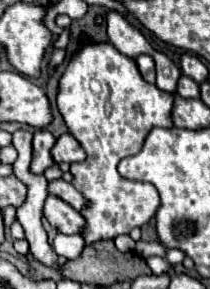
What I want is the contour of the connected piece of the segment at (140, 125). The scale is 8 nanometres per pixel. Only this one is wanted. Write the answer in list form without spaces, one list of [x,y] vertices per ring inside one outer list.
[[[83,38],[81,52],[71,58],[61,76],[57,106],[69,132],[87,152],[83,162],[71,164],[73,186],[87,200],[87,206],[79,210],[85,218],[85,228],[81,230],[85,244],[129,234],[133,228],[147,224],[161,202],[157,188],[123,176],[119,180],[117,164],[141,150],[145,134],[153,126],[171,126],[173,94],[145,82],[135,60],[121,54],[113,44],[97,44]]]

